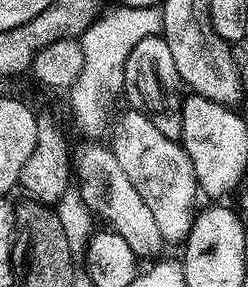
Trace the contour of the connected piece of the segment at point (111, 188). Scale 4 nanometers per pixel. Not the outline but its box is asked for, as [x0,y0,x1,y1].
[76,143,164,259]

